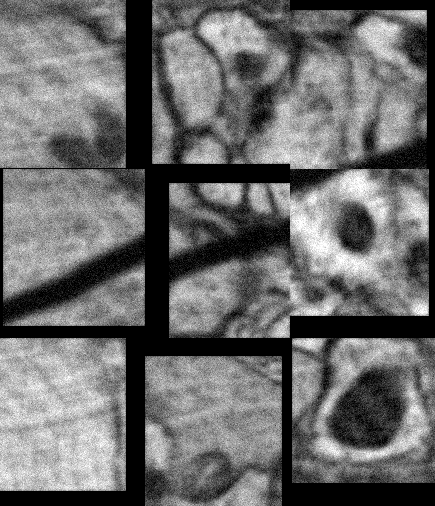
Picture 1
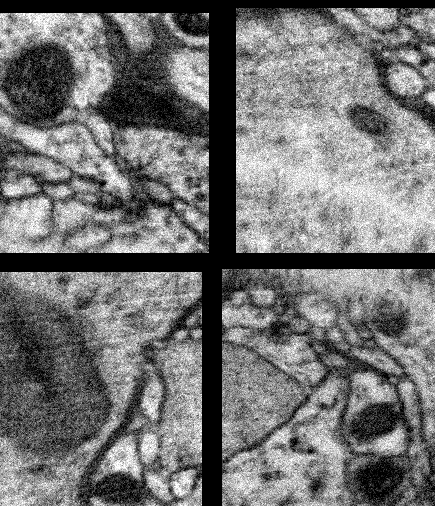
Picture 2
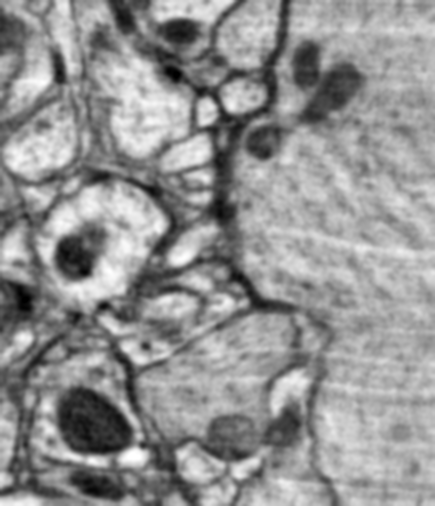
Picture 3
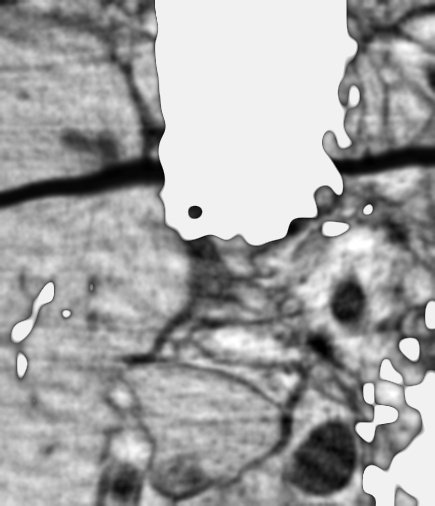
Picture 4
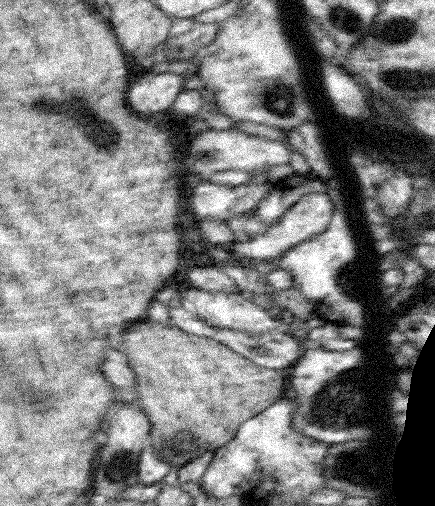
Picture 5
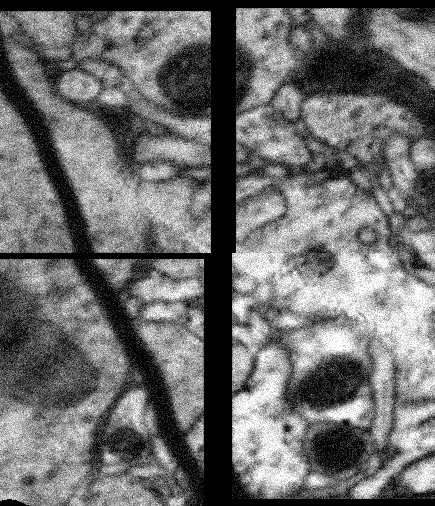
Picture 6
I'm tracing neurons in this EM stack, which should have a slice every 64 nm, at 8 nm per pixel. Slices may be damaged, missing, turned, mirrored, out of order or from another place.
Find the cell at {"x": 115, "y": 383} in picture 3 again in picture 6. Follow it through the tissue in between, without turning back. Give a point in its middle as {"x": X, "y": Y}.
{"x": 331, "y": 391}

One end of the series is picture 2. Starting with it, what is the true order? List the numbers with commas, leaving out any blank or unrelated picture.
2, 6, 5, 4, 1, 3

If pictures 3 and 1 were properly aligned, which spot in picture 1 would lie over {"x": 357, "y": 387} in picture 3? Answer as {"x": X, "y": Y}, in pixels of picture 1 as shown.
{"x": 72, "y": 408}

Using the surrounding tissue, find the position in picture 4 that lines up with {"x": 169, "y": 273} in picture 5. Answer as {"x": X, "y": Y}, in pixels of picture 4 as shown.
{"x": 182, "y": 310}

